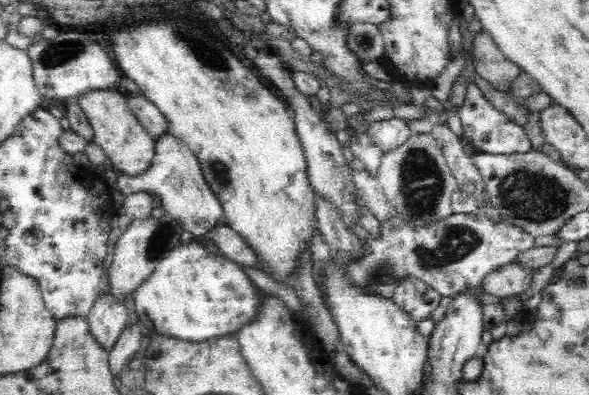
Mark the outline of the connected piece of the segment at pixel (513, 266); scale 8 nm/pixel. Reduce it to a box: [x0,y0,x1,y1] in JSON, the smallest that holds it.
[483,260,534,298]

